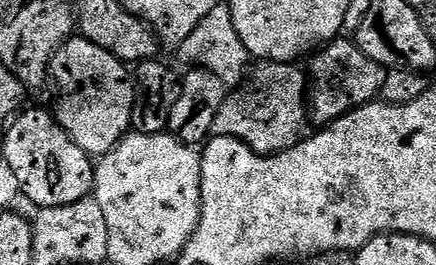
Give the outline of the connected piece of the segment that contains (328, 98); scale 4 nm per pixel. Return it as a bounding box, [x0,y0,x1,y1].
[308,39,387,127]

